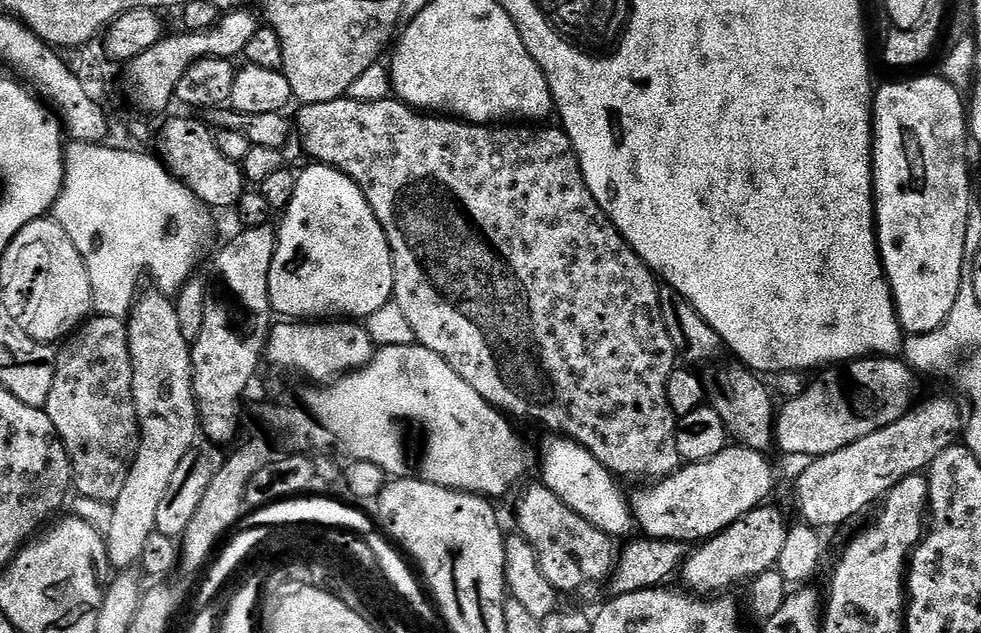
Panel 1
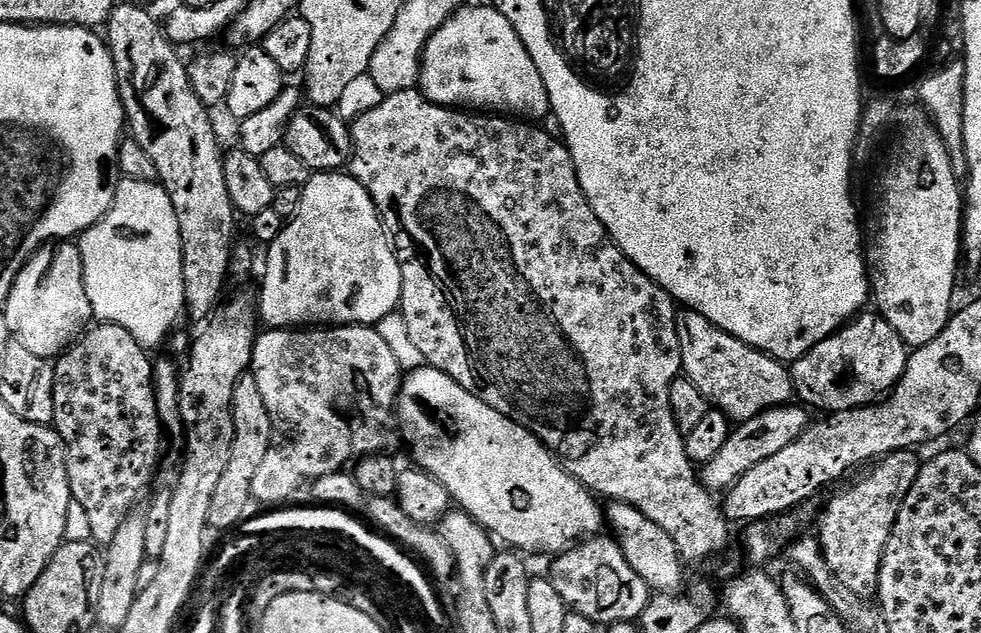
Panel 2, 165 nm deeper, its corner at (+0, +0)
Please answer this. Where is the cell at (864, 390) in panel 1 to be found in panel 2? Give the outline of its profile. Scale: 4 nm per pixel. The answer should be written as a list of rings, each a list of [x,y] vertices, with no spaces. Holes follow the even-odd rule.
[[[789,402],[780,408],[771,408],[749,420],[741,420],[726,438],[726,446],[715,458],[703,465],[702,483],[713,494],[723,493],[736,483],[736,479],[746,474],[746,470],[754,470],[758,462],[766,462],[766,458],[774,458],[781,450],[786,450],[808,429],[810,423],[809,409],[796,402]]]

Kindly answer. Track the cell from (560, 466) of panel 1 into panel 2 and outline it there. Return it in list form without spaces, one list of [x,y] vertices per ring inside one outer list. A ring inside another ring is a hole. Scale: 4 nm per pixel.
[[[615,502],[607,506],[609,507],[606,508],[607,527],[609,529],[612,527],[611,535],[618,541],[622,554],[626,554],[626,562],[634,566],[634,574],[638,574],[638,578],[642,578],[642,582],[646,582],[653,593],[675,593],[679,589],[676,587],[680,583],[681,585],[685,583],[685,565],[680,559],[680,551],[674,538],[670,538],[670,534],[662,530],[662,526],[650,522],[650,518],[646,518],[646,514],[642,514],[634,506]]]

